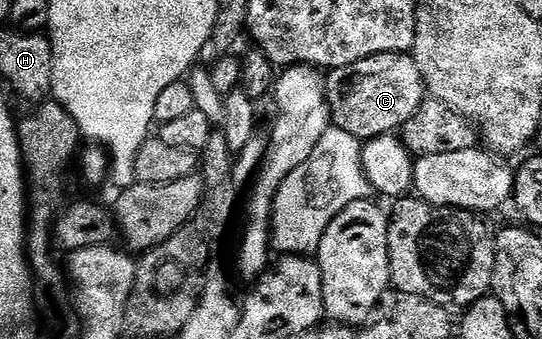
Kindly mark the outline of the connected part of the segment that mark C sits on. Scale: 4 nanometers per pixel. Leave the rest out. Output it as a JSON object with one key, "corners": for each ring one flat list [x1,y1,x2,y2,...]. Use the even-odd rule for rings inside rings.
{"corners":[[406,52,376,54,367,60,328,71,325,95,332,125,343,132,351,132,351,136,368,140,400,131,401,126,419,112,427,91,419,64,415,64,412,53]]}

